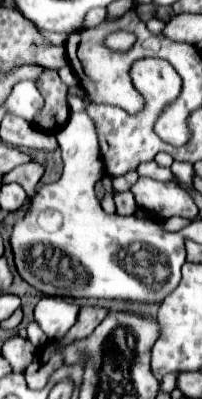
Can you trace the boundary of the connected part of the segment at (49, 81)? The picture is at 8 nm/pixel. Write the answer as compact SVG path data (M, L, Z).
M45 68L41 76L37 78L37 88L45 96L45 106L37 114L35 124L45 134L55 134L65 126L69 118L69 106L67 106L67 86L61 82L57 70Z

